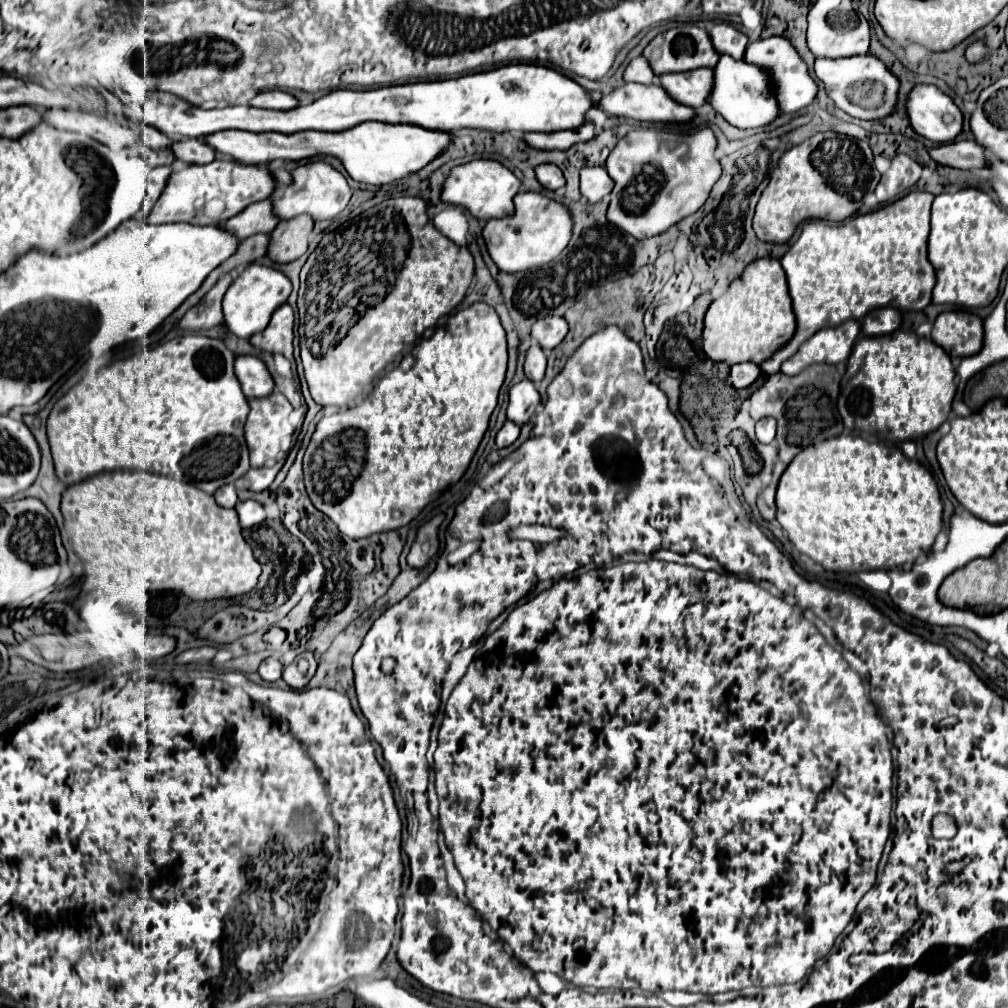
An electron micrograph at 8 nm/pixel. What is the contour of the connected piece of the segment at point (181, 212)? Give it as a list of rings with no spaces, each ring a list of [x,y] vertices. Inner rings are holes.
[[[214,160],[210,164],[186,164],[180,170],[172,172],[168,184],[152,208],[148,222],[150,224],[168,224],[168,222],[186,222],[194,226],[214,226],[224,222],[238,212],[242,212],[248,204],[266,200],[272,194],[274,178],[270,176],[268,166],[252,166],[242,162]],[[220,200],[224,202],[224,210],[218,216],[208,216],[208,204]]]

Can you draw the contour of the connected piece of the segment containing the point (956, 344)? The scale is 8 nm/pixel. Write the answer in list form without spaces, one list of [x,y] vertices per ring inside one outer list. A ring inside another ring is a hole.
[[[966,310],[942,312],[934,322],[932,340],[950,356],[974,356],[982,344],[982,320]]]

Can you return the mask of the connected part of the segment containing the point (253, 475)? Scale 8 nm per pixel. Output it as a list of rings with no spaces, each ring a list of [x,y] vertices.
[[[260,468],[260,470],[250,470],[248,476],[242,476],[238,482],[236,482],[236,488],[238,490],[250,490],[250,492],[262,492],[266,490],[272,480],[274,480],[274,472],[270,472],[268,468]]]

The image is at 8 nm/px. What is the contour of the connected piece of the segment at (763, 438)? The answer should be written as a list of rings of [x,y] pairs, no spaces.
[[[762,418],[762,420],[756,424],[756,438],[758,438],[758,442],[770,444],[770,442],[774,440],[774,434],[776,434],[776,420],[772,420],[772,418]]]

